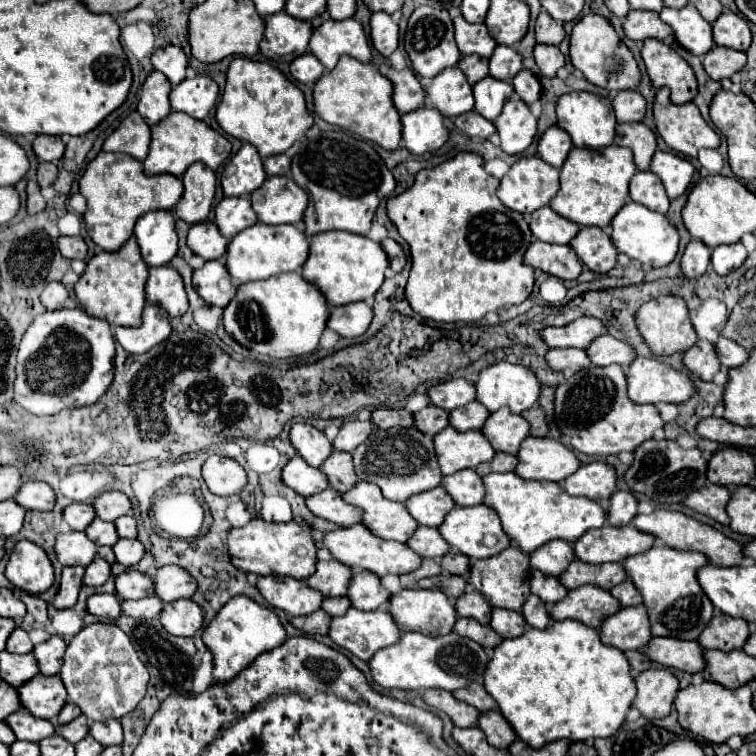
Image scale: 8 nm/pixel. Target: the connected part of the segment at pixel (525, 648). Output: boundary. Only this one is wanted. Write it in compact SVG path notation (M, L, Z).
M549 622L545 630L529 628L517 638L503 640L485 666L483 686L497 702L517 738L531 748L543 748L547 742L561 738L577 742L613 736L625 722L637 692L629 670L623 652L603 646L597 630L587 630L587 626L579 626L579 622Z

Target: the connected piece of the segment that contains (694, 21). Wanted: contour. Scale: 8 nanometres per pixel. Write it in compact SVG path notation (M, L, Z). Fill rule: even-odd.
M687 4L685 8L679 10L663 8L659 16L673 28L677 42L691 54L703 56L713 48L715 42L711 34L711 24L701 18L699 10L693 4Z

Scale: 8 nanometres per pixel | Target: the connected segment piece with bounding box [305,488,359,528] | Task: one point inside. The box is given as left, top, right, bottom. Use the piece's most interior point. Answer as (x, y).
(328, 504)

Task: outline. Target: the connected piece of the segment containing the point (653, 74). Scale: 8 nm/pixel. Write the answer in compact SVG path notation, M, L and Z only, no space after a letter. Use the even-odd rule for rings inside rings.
M645 40L641 56L655 88L667 86L673 104L687 104L697 94L697 78L685 58L659 40Z

